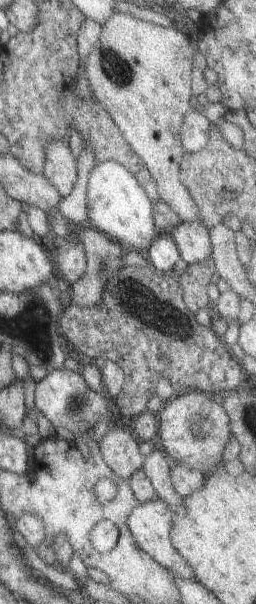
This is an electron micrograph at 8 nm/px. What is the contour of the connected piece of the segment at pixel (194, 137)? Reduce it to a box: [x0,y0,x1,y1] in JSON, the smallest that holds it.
[180,107,212,153]

